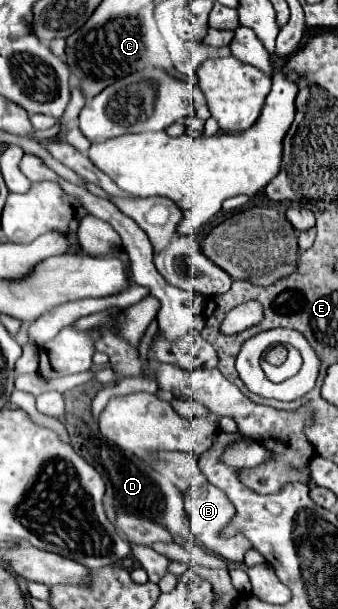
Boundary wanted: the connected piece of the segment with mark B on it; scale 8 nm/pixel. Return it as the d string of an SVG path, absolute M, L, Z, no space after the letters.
M208 485L208 487L198 487L198 489L192 489L192 491L185 491L183 496L189 527L195 539L202 543L208 551L212 551L212 553L216 553L216 555L220 555L220 557L224 557L228 561L242 563L246 551L252 549L252 543L242 533L236 533L234 537L226 537L226 539L222 537L222 529L236 515L236 509L232 507L232 503L224 495L224 491L220 491L214 485Z

